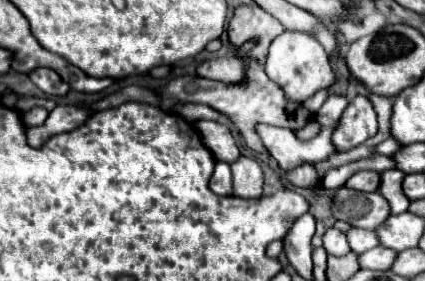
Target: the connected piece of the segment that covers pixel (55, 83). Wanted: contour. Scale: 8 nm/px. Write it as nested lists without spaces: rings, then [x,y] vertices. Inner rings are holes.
[[[37,67],[37,69],[33,69],[29,73],[29,77],[47,95],[59,95],[61,97],[61,95],[65,95],[69,91],[69,85],[65,81],[61,81],[59,75],[49,67]],[[59,81],[61,81],[61,87],[59,87]]]

